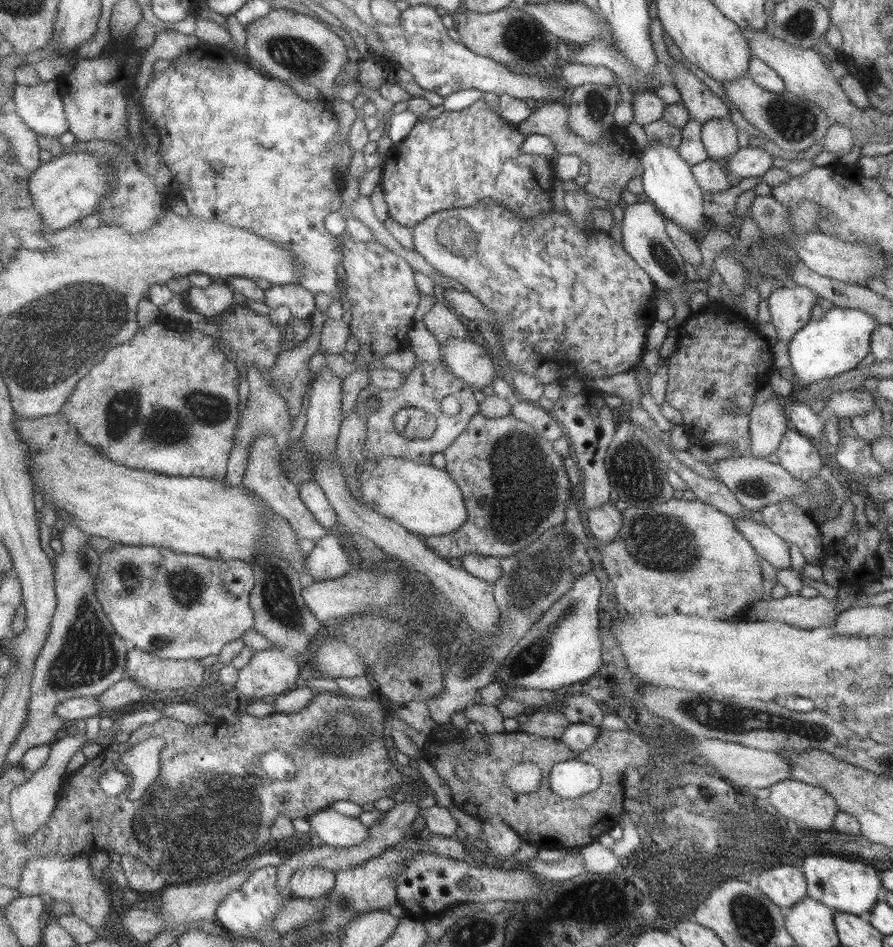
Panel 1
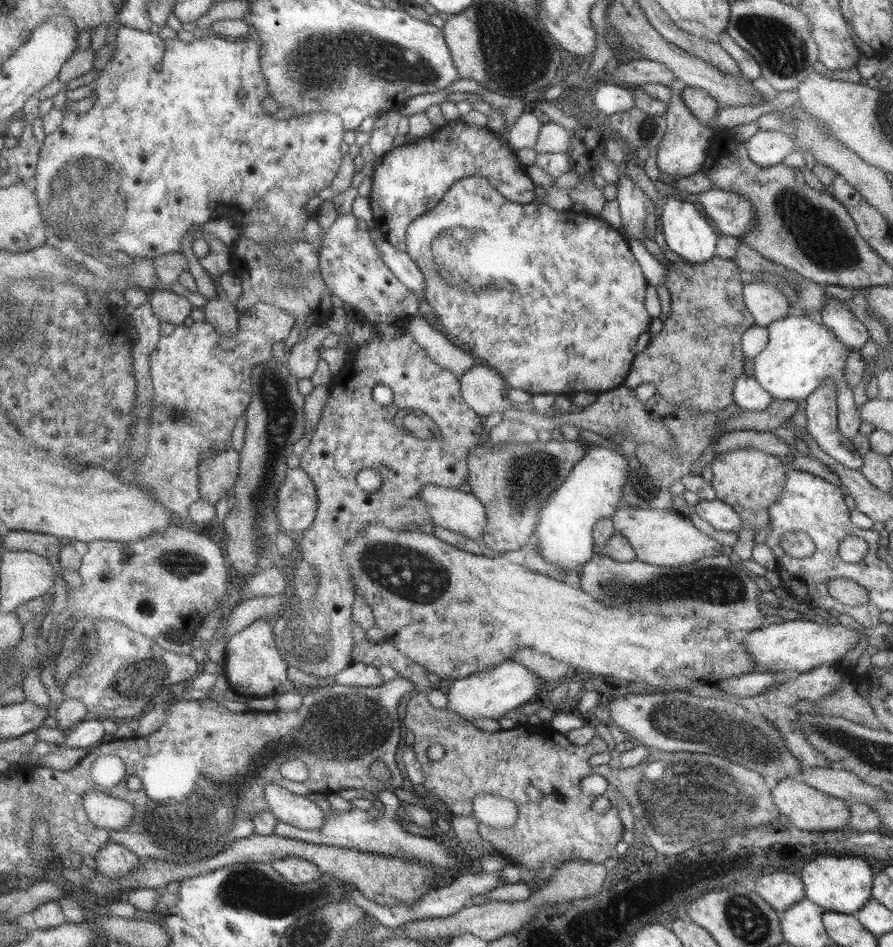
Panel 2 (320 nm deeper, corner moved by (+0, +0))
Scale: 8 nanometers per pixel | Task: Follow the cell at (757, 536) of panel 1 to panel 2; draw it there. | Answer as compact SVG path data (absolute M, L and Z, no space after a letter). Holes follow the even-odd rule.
M699 499L691 509L701 520L708 522L715 530L739 531L740 518L729 505L720 500Z

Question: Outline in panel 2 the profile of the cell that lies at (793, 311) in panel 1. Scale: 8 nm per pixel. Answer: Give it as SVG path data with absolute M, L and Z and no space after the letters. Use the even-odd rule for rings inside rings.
M753 281L742 286L742 299L744 307L752 314L754 324L766 327L771 321L782 319L789 308L786 298L776 289L776 286Z

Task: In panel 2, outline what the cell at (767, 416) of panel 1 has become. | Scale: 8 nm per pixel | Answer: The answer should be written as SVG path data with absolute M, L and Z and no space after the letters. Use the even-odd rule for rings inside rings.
M738 448L737 450L730 450L729 452L716 453L710 463L712 478L710 485L713 492L716 494L715 499L729 505L734 513L740 518L740 528L750 528L752 532L757 533L758 530L763 530L769 522L768 508L777 499L780 498L784 489L786 473L784 464L774 456L769 456L764 452L759 452L754 448Z

